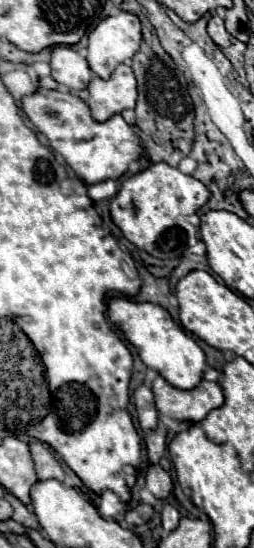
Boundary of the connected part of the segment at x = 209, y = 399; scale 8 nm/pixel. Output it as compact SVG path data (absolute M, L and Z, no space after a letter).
M157 376L151 382L151 388L155 394L157 410L175 420L199 422L209 414L209 410L219 408L219 404L225 400L221 386L207 380L201 380L195 390L179 390L163 376Z

